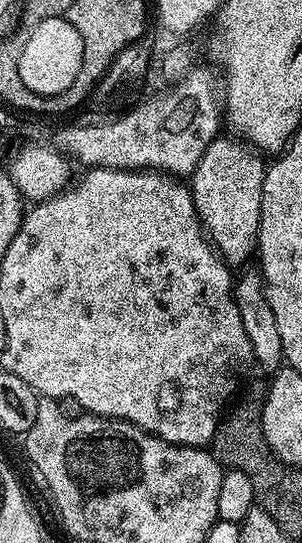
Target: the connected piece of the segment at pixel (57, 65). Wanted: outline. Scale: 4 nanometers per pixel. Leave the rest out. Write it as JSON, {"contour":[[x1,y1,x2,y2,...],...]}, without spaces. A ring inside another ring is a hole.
{"contour":[[48,17,25,36,23,51,18,53,18,72,32,95,59,95,76,81,84,61,84,41,66,17]]}

